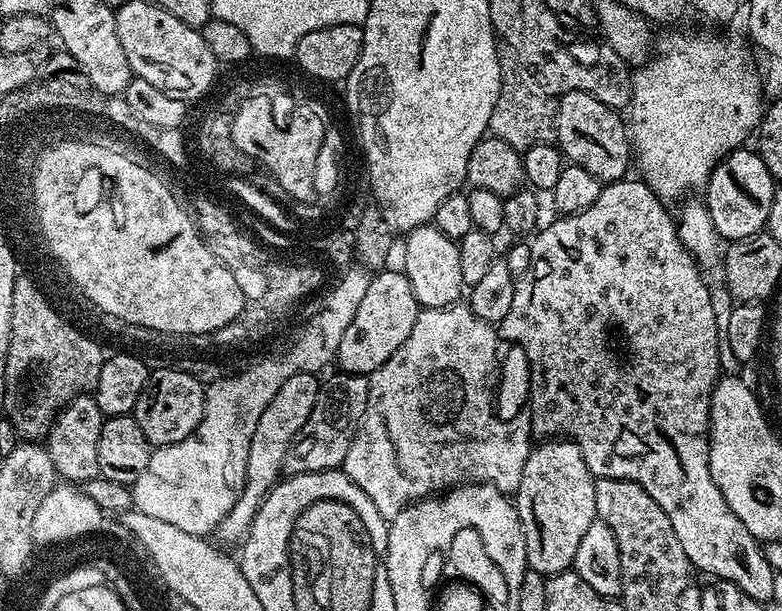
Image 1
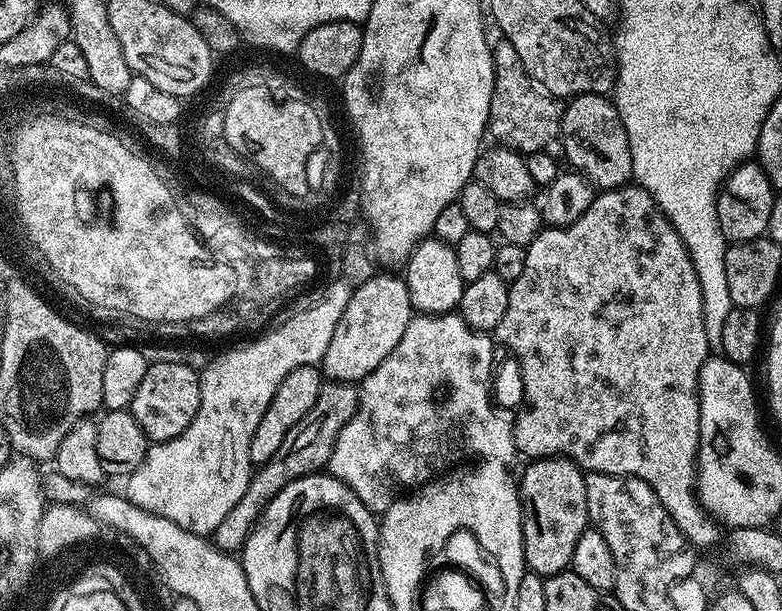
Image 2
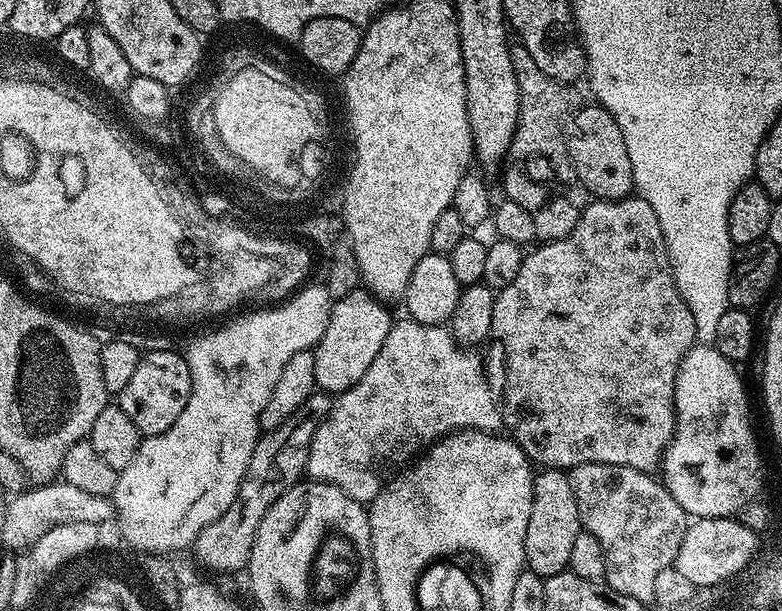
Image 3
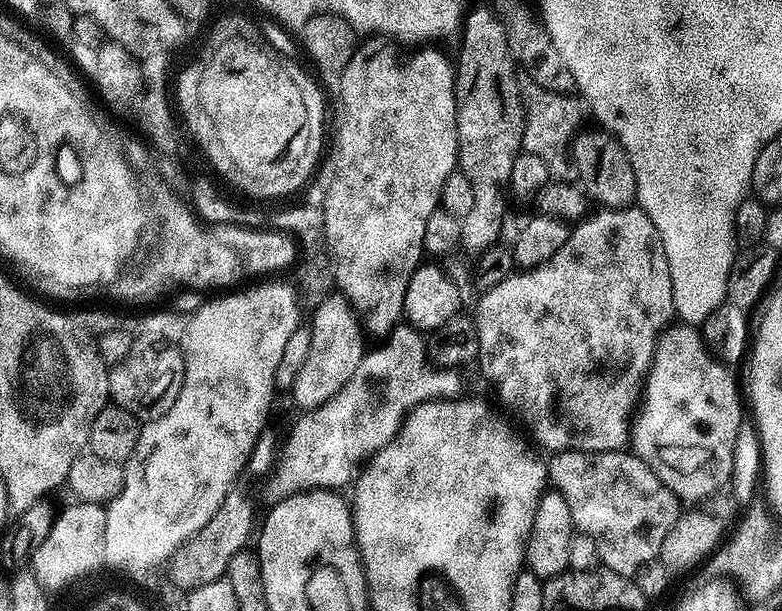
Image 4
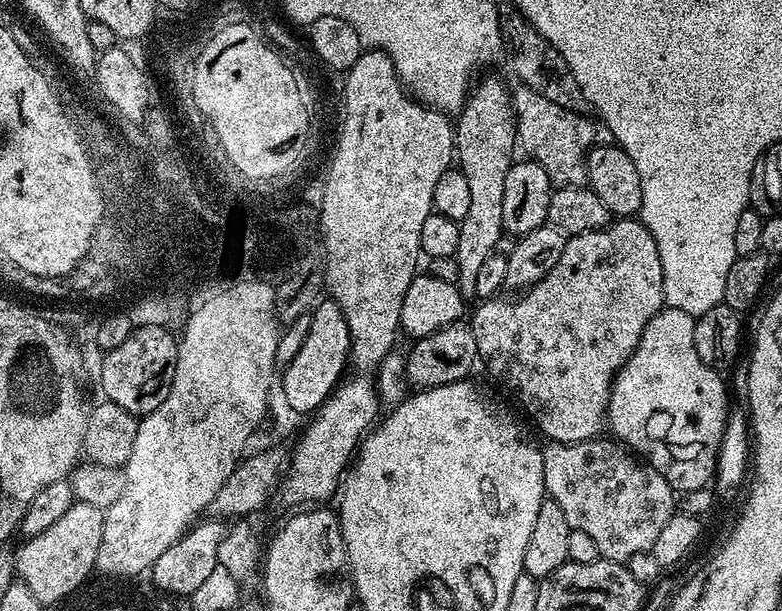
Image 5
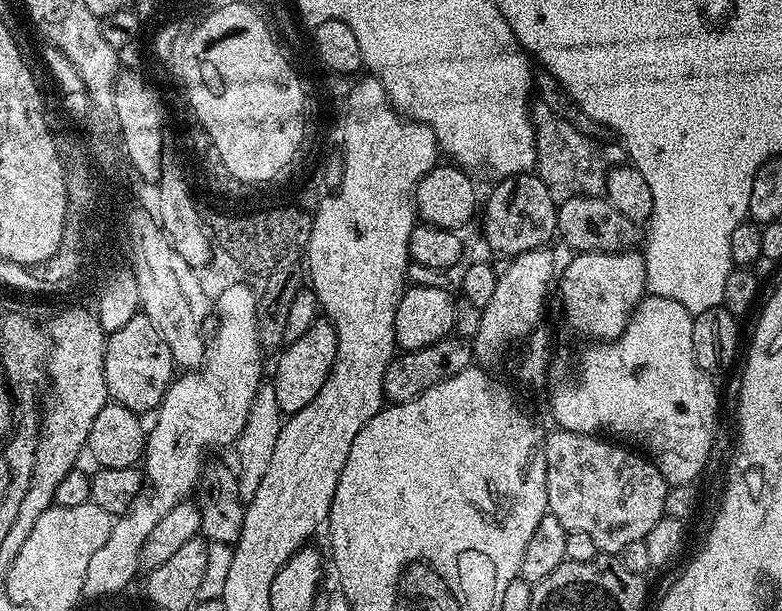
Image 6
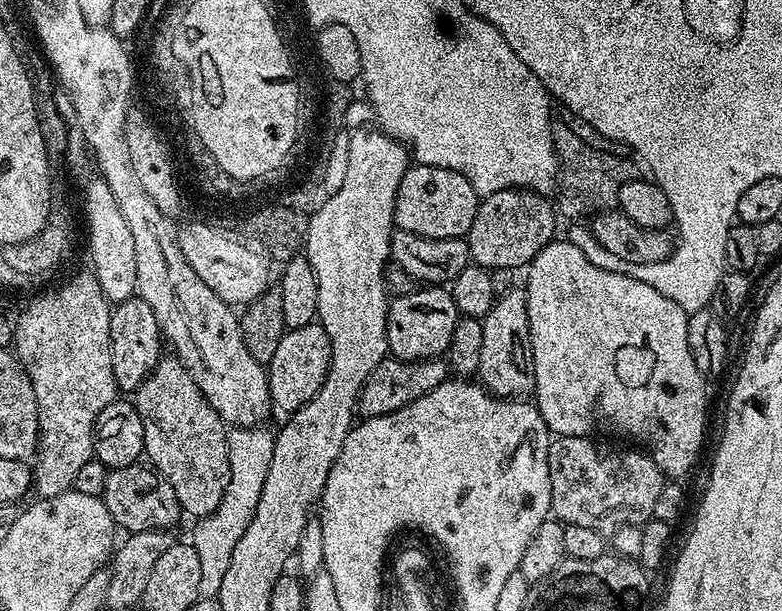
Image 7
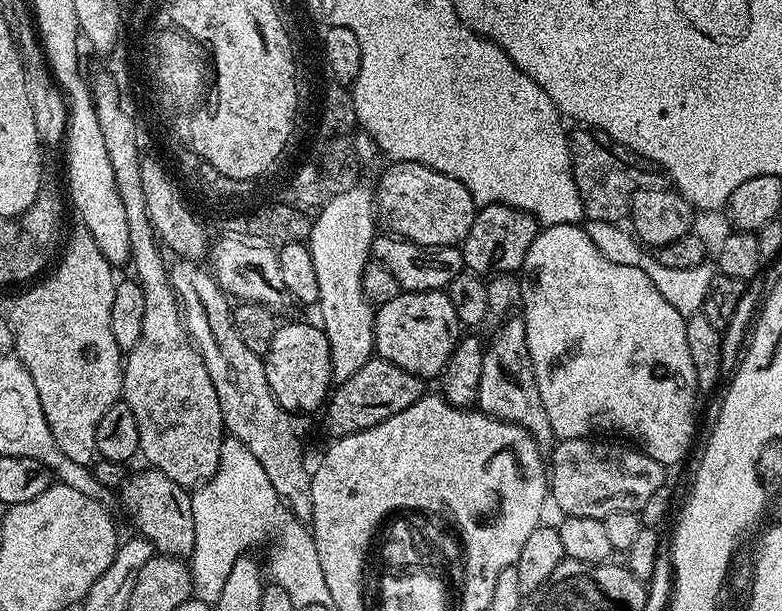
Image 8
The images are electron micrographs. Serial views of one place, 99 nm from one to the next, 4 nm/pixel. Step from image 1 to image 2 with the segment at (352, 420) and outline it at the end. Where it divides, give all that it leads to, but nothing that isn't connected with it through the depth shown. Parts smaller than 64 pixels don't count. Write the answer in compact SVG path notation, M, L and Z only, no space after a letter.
M340 380L325 382L314 401L314 406L310 406L310 414L306 414L306 418L302 418L302 422L298 422L298 426L294 426L290 434L286 434L282 446L278 446L278 454L274 454L253 471L246 486L246 494L242 494L238 506L234 506L234 510L230 510L230 514L226 514L226 518L222 518L222 522L216 528L214 533L216 547L229 554L239 553L248 540L248 535L252 533L252 527L264 513L264 507L281 490L290 486L290 482L319 473L327 465L334 450L334 442L342 426L346 426L346 422L354 418L359 401L360 394L356 384L344 384Z

